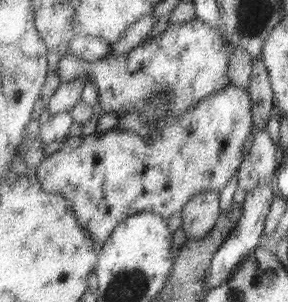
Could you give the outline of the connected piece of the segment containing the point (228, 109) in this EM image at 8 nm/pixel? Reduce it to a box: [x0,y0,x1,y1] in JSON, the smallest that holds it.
[37,84,254,249]

